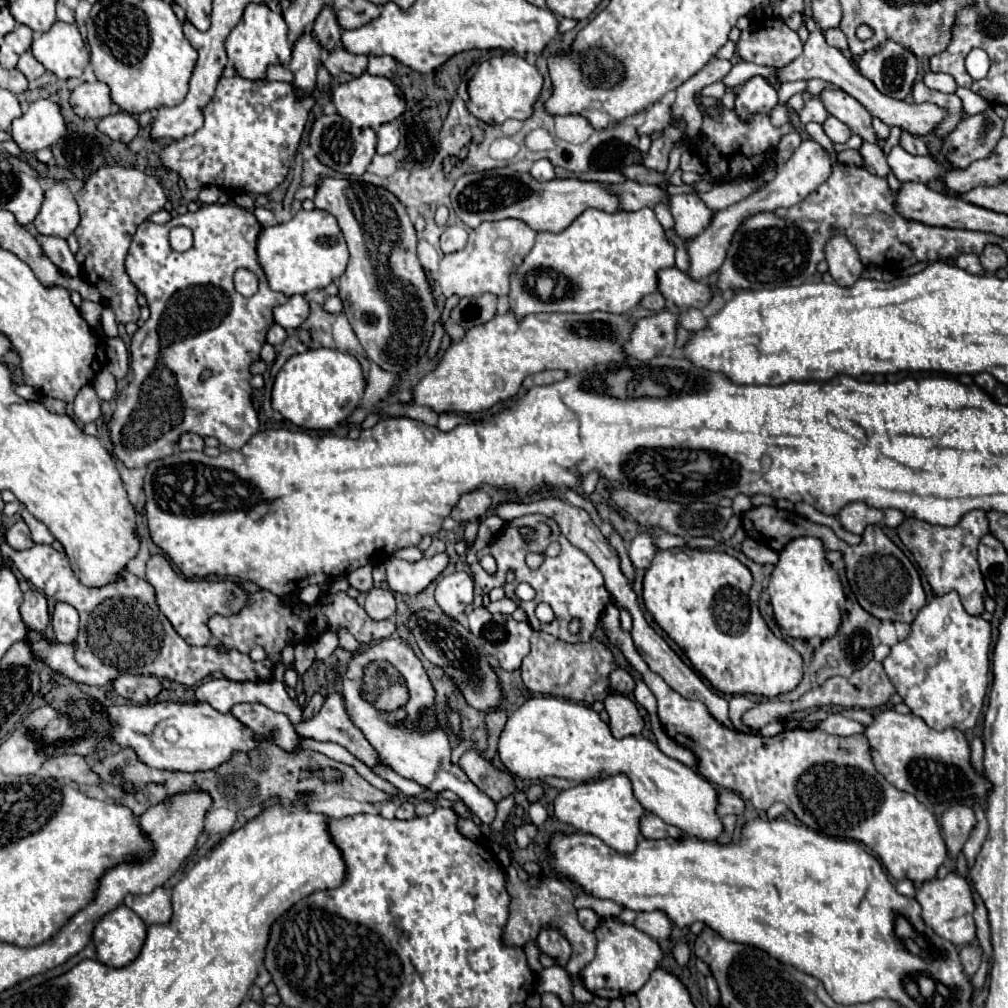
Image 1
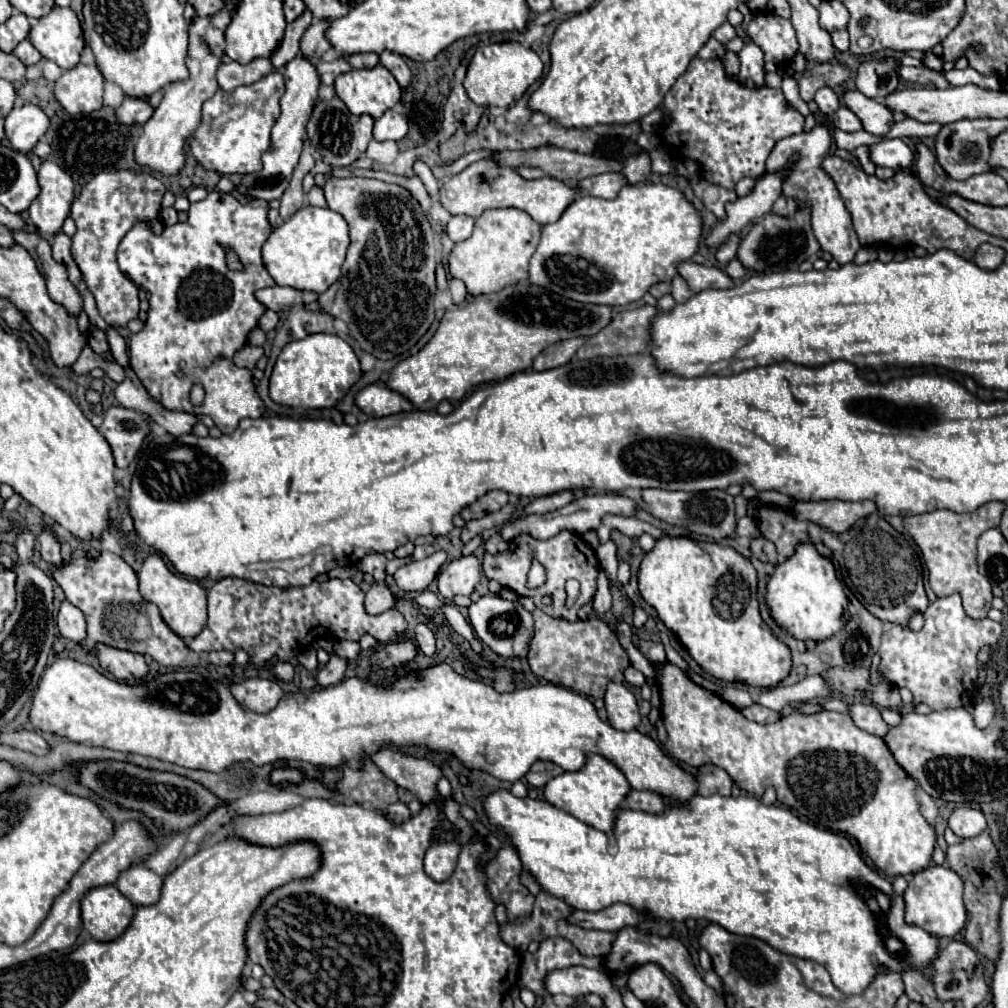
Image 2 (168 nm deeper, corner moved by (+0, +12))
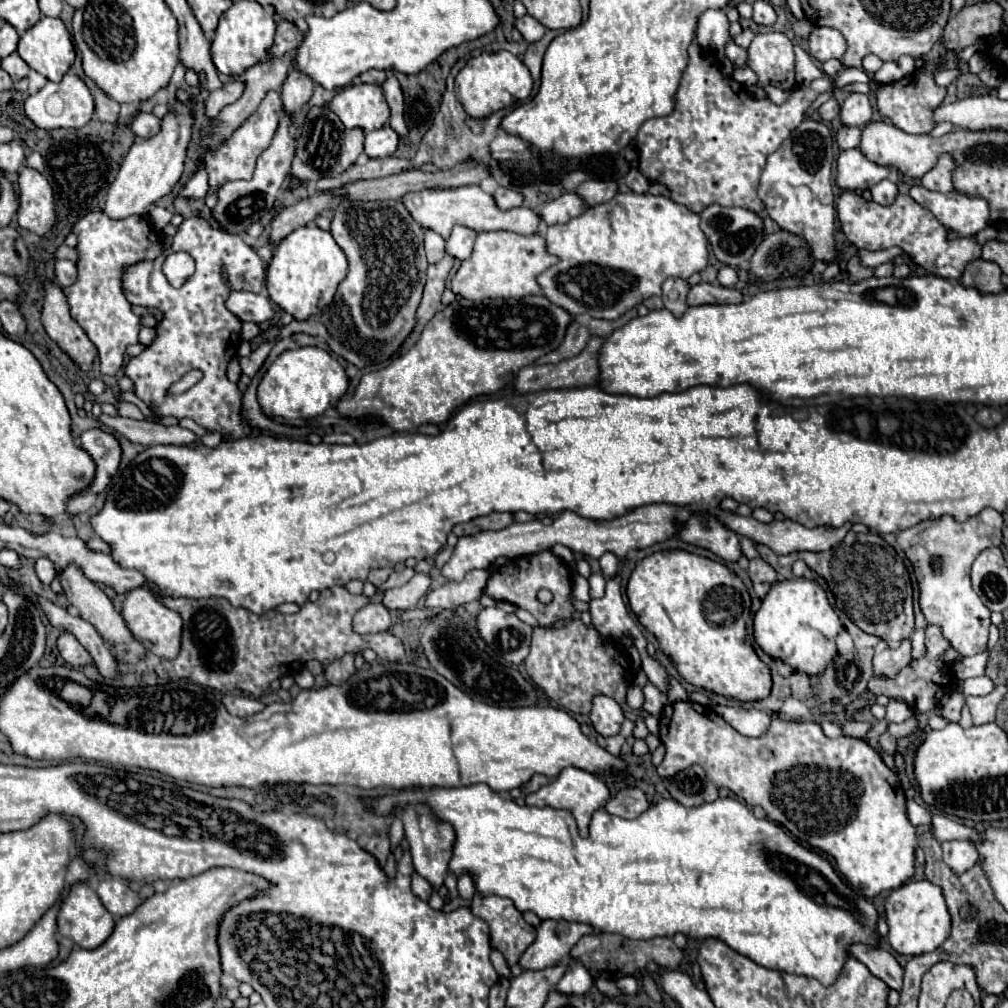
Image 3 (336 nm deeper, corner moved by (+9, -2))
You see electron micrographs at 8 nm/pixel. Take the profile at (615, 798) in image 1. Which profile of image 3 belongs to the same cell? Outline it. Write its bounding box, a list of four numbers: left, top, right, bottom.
[525,767,609,835]

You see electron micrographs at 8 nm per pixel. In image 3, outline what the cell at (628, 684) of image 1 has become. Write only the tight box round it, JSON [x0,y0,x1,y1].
[627,685,645,709]

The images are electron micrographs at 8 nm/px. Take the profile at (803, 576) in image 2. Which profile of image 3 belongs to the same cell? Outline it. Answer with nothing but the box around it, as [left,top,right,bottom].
[755,579,843,675]

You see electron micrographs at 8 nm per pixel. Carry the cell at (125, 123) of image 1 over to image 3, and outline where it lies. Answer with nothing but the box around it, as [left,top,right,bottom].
[131,113,161,139]

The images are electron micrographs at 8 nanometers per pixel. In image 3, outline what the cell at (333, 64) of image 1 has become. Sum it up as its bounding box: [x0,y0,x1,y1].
[359,69,387,85]

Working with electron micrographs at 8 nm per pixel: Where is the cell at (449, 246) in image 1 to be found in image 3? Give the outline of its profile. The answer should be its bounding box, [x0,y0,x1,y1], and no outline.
[445,225,477,261]

